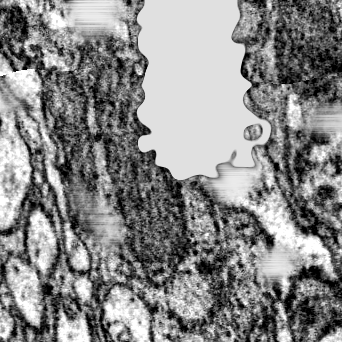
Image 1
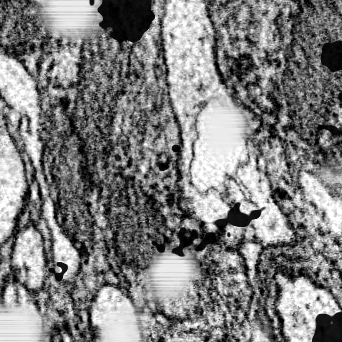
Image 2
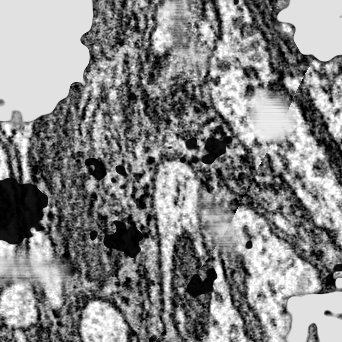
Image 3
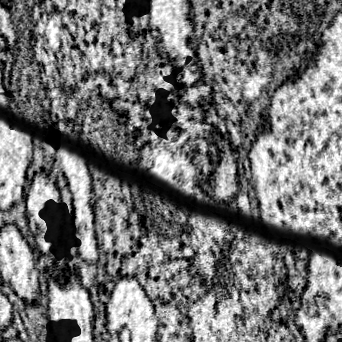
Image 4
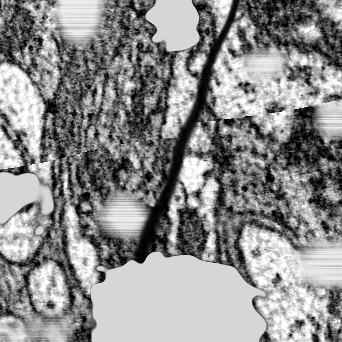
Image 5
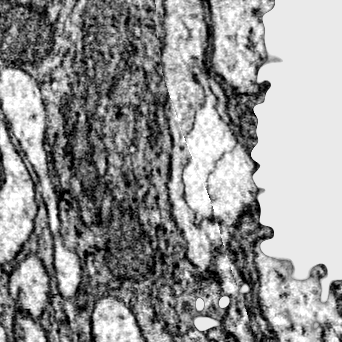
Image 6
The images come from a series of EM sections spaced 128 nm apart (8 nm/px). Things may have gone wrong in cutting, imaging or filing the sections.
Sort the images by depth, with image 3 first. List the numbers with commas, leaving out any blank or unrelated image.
3, 5, 6, 2, 1, 4

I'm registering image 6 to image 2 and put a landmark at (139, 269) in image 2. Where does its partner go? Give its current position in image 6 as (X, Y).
(141, 280)

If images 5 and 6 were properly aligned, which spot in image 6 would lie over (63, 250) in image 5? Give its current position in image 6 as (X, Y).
(43, 260)

